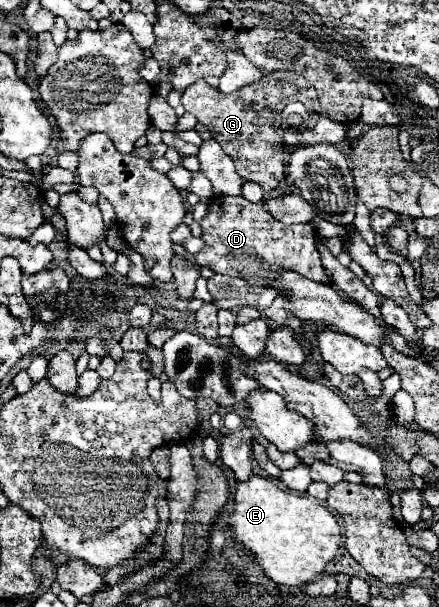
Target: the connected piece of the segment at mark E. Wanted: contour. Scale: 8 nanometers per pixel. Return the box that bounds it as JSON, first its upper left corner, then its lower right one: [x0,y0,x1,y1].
[228,475,342,585]

